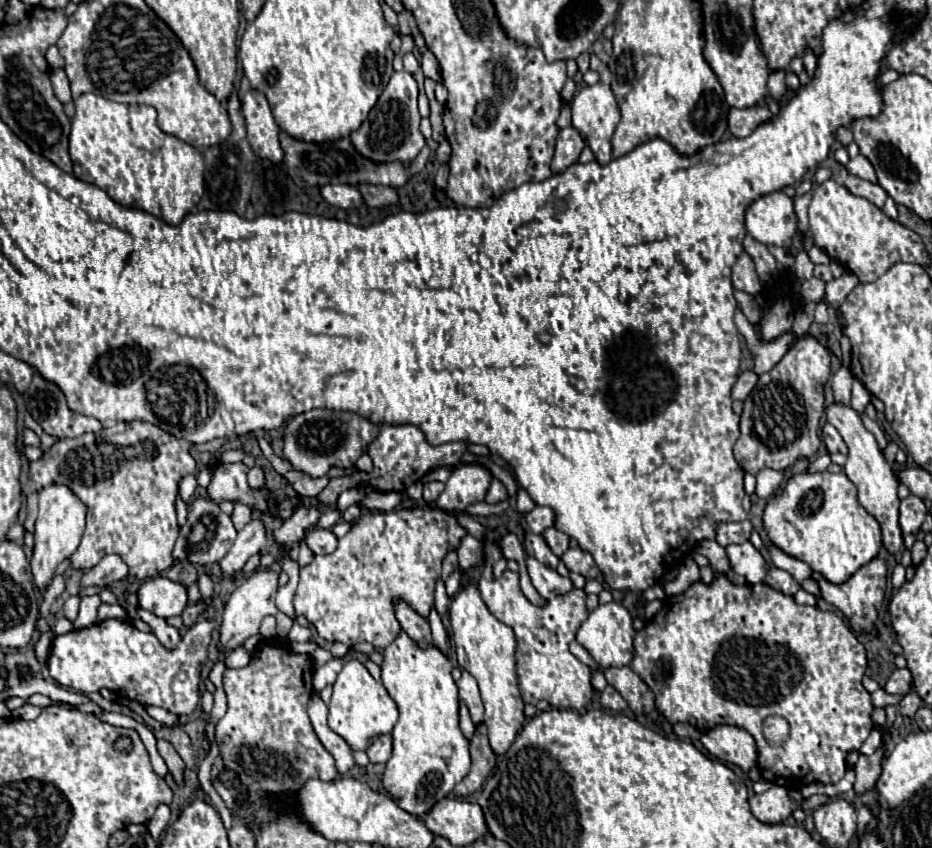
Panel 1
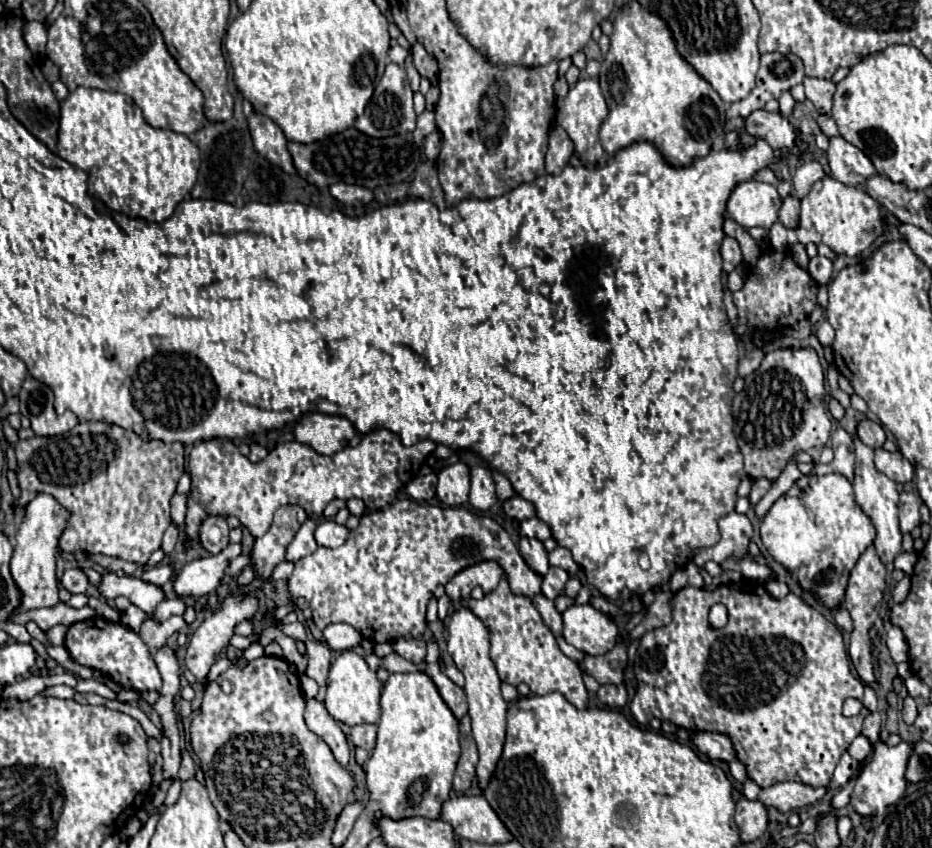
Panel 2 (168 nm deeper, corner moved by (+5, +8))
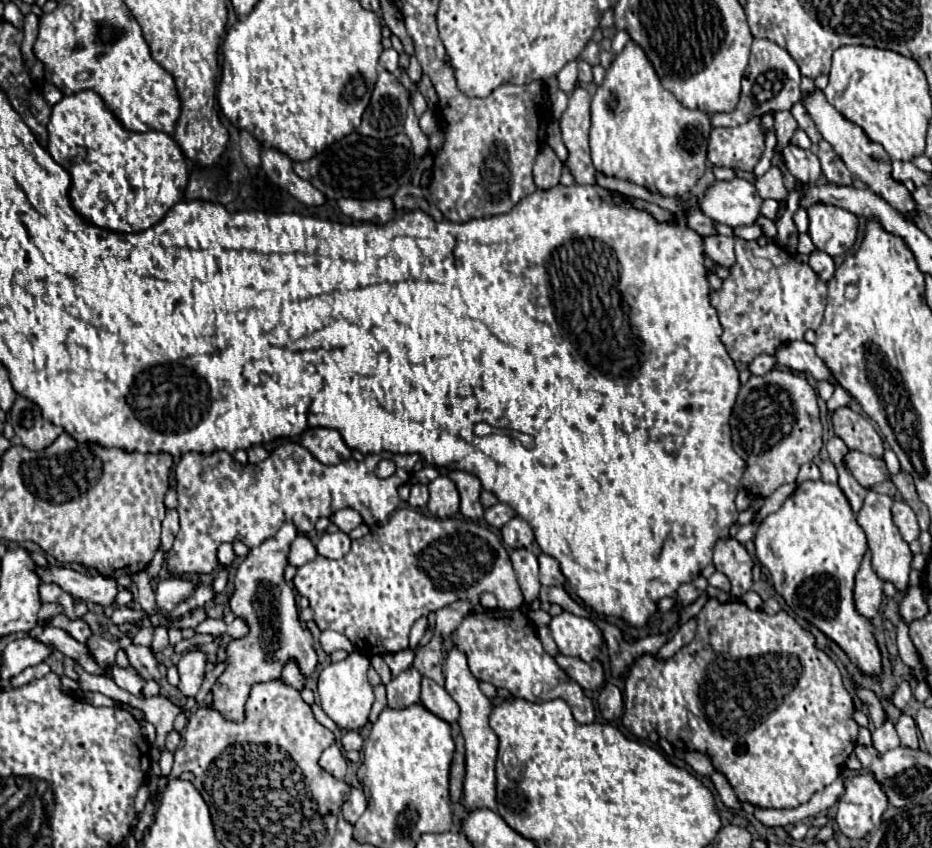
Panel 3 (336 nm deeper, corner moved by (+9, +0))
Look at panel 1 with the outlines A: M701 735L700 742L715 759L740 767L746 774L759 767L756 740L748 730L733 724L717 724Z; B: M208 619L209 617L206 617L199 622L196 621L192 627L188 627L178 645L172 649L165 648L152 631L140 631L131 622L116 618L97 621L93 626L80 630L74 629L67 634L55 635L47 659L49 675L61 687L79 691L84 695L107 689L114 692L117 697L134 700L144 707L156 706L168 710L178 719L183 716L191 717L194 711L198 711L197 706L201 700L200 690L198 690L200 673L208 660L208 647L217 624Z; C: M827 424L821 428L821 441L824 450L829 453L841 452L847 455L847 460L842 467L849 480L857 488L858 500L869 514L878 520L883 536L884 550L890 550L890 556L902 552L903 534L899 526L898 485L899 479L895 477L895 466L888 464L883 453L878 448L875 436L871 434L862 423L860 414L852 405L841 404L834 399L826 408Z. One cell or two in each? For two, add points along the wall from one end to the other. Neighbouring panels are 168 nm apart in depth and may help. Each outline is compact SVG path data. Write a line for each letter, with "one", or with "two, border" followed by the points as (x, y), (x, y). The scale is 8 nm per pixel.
A: one
B: one
C: two, border (828, 423), (842, 438), (847, 454)

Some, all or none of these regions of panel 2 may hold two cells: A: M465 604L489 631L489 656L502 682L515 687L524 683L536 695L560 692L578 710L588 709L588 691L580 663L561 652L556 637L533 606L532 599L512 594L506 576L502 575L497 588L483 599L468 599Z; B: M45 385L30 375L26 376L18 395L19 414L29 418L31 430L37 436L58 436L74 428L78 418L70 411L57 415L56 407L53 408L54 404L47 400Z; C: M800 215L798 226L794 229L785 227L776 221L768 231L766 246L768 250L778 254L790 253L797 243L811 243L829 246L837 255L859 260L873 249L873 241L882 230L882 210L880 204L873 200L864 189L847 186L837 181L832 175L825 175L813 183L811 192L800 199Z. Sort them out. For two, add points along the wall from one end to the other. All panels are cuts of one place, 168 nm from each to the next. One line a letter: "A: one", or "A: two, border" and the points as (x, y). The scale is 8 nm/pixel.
A: one
B: one
C: one

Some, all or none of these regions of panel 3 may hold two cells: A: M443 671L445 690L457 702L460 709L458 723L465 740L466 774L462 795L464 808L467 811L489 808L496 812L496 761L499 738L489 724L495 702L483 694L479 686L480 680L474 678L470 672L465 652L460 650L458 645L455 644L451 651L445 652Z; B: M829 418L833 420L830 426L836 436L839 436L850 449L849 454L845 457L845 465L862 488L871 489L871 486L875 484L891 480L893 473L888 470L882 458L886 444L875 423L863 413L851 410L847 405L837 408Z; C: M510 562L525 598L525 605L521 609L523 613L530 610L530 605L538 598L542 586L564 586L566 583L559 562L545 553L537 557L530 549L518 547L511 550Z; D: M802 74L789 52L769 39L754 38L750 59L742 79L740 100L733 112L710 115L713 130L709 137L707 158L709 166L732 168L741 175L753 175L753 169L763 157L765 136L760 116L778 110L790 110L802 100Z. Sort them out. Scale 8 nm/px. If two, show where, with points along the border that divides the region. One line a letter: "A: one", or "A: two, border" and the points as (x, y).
A: one
B: two, border (850, 451), (857, 449), (881, 458)
C: two, border (538, 557), (539, 582), (542, 585)
D: two, border (759, 117), (750, 118), (741, 125), (714, 127)

